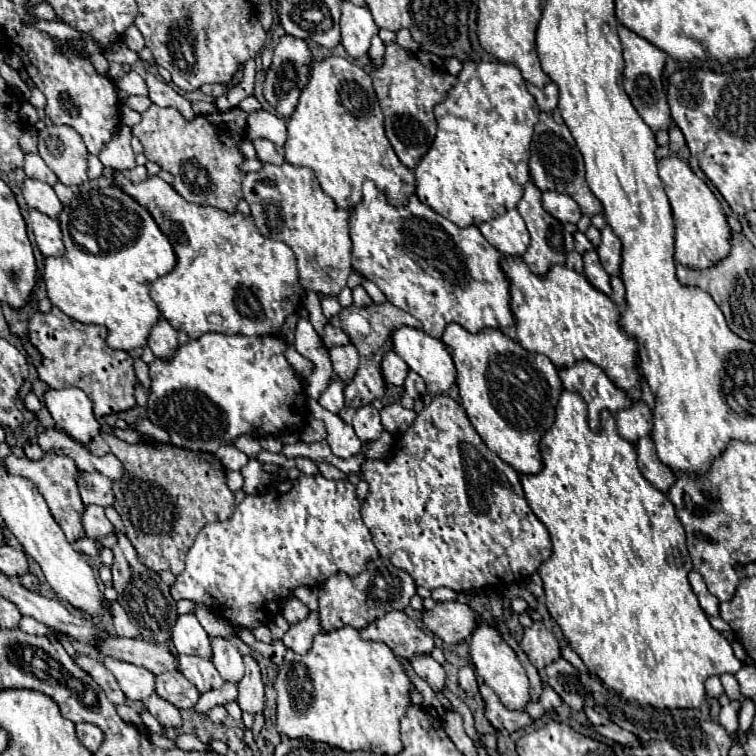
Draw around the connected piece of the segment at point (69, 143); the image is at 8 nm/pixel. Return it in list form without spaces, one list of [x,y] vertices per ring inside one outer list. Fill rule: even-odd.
[[[48,125],[44,131],[38,131],[38,155],[44,159],[44,163],[56,173],[60,183],[72,187],[86,183],[86,167],[88,167],[88,149],[82,141],[82,137],[66,125]]]

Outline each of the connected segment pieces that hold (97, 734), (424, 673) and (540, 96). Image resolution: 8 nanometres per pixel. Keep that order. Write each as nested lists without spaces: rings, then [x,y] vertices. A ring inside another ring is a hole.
[[[78,723],[76,725],[76,733],[78,733],[78,739],[82,741],[82,745],[90,751],[90,753],[96,753],[104,741],[104,733],[100,727],[92,725],[92,723]]]
[[[416,653],[412,659],[410,659],[414,671],[434,689],[434,691],[440,691],[444,687],[444,679],[446,679],[446,673],[444,673],[444,667],[434,661],[430,655],[422,655],[422,653]]]
[[[552,81],[544,89],[528,85],[528,91],[534,95],[534,99],[542,111],[552,111],[558,105],[558,85]]]

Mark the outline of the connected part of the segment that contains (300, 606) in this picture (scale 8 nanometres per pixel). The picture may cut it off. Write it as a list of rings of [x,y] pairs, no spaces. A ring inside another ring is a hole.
[[[290,595],[290,597],[282,603],[282,615],[284,615],[284,619],[286,619],[288,623],[298,623],[298,621],[306,619],[308,613],[310,613],[308,607],[306,607],[300,599],[296,599],[294,595]]]

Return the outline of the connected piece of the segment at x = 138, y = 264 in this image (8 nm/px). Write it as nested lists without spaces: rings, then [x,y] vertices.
[[[118,187],[90,189],[72,199],[58,217],[62,227],[62,241],[66,245],[64,257],[46,257],[44,261],[44,283],[48,291],[48,299],[54,307],[64,311],[68,317],[80,323],[104,325],[108,329],[106,343],[112,349],[132,351],[146,345],[148,333],[152,325],[160,319],[160,311],[156,303],[152,303],[148,295],[148,287],[154,279],[170,273],[176,265],[176,255],[154,219],[150,219],[148,211],[142,211],[134,199],[130,199]]]

